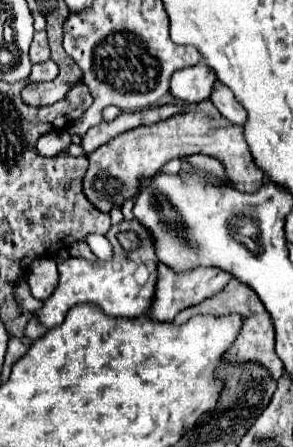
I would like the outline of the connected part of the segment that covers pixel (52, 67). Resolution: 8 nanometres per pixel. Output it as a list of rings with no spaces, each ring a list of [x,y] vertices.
[[[51,59],[43,63],[38,63],[32,66],[32,74],[28,76],[30,82],[51,81],[59,73],[58,65]]]

